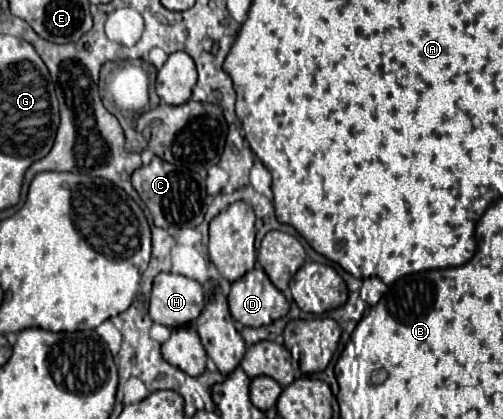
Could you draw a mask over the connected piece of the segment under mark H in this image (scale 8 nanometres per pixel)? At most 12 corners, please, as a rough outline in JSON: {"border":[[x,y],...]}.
{"border":[[158,273],[150,295],[154,323],[176,329],[202,313],[202,285]]}

